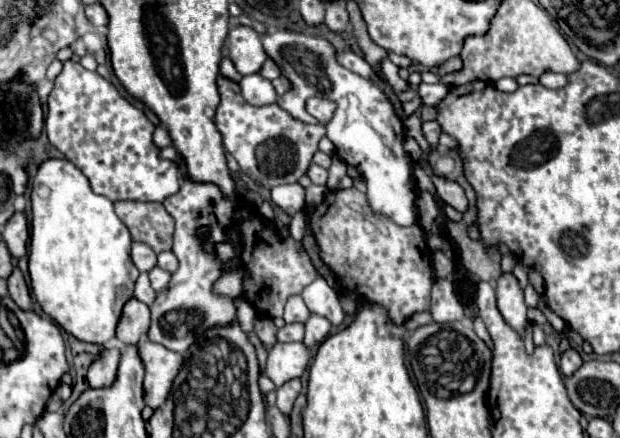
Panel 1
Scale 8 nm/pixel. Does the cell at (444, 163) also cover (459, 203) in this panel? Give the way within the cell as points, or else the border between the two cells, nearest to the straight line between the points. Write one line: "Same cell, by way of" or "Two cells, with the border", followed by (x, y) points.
Two cells, with the border (430, 172), (443, 178), (449, 178), (449, 180), (456, 180), (466, 192), (468, 209)

